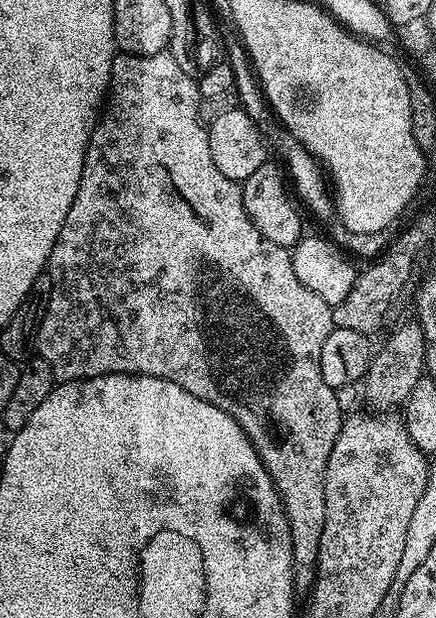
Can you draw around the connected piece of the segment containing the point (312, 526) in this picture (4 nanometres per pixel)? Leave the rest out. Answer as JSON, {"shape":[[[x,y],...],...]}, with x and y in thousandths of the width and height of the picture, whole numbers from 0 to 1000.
{"shape":[[[385,81],[346,91],[264,89],[248,149],[248,160],[227,186],[225,201],[211,210],[211,223],[193,249],[193,275],[183,282],[183,301],[174,307],[165,340],[156,340],[156,353],[147,353],[147,366],[119,398],[110,429],[119,469],[83,532],[85,574],[101,586],[110,586],[110,592],[124,600],[126,617],[133,618],[200,615],[213,608],[243,608],[250,602],[356,608],[404,618],[422,631],[431,631],[431,638],[450,638],[450,644],[468,644],[468,650],[486,650],[486,657],[525,670],[578,715],[606,761],[615,761],[633,786],[638,804],[647,807],[647,824],[656,827],[670,877],[674,948],[683,955],[709,955],[720,945],[720,930],[729,921],[734,864],[743,864],[748,843],[743,773],[752,761],[752,741],[761,735],[761,722],[771,722],[771,709],[789,678],[773,633],[752,625],[752,618],[743,618],[743,605],[734,605],[734,566],[743,566],[743,547],[752,547],[757,536],[768,531],[766,500],[752,489],[743,489],[743,482],[734,482],[734,476],[716,476],[716,469],[706,469],[706,463],[697,463],[697,456],[679,450],[679,437],[670,437],[667,403],[633,398],[615,385],[606,385],[596,372],[587,372],[560,340],[548,293],[514,288],[514,282],[495,275],[495,262],[486,262],[475,202],[454,196],[459,157],[452,128],[422,120],[422,113],[404,107],[404,94],[394,94]]]}

